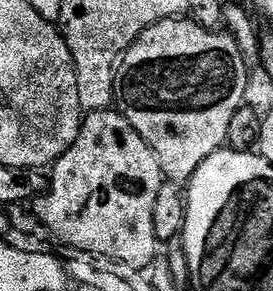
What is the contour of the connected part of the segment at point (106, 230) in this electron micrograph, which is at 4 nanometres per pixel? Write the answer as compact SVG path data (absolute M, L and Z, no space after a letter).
M103 110L101 112L89 113L83 119L82 129L76 138L76 142L72 142L69 150L59 160L54 161L52 171L54 173L49 173L46 191L33 201L32 212L47 227L55 241L58 239L60 243L67 244L70 248L75 248L78 254L85 254L103 260L114 260L117 264L126 264L135 270L149 269L154 261L159 259L160 252L158 252L158 248L160 248L160 242L156 238L156 230L152 226L152 214L156 214L156 194L160 194L164 183L162 164L156 158L154 151L148 146L148 142L144 142L144 138L140 138L140 134L136 134L134 127L123 118L121 112L117 110Z

